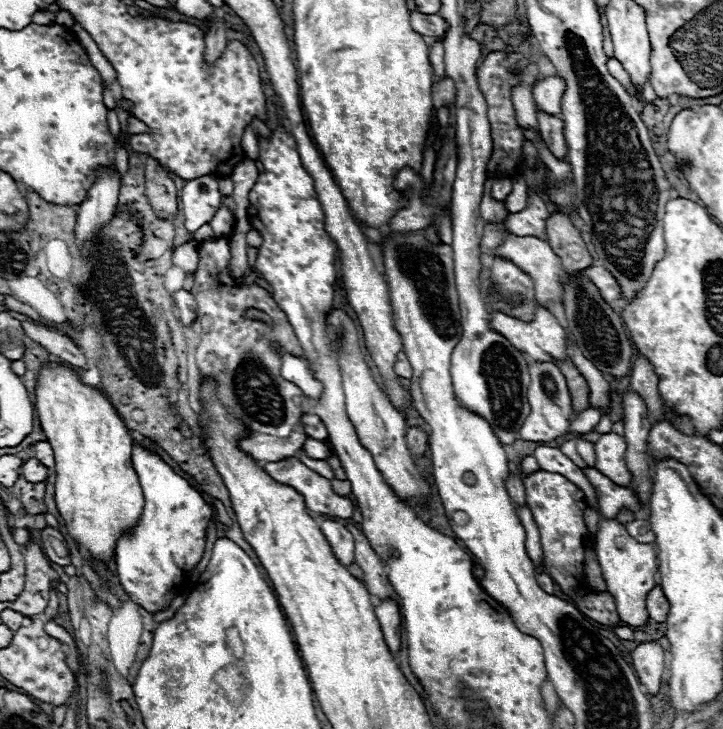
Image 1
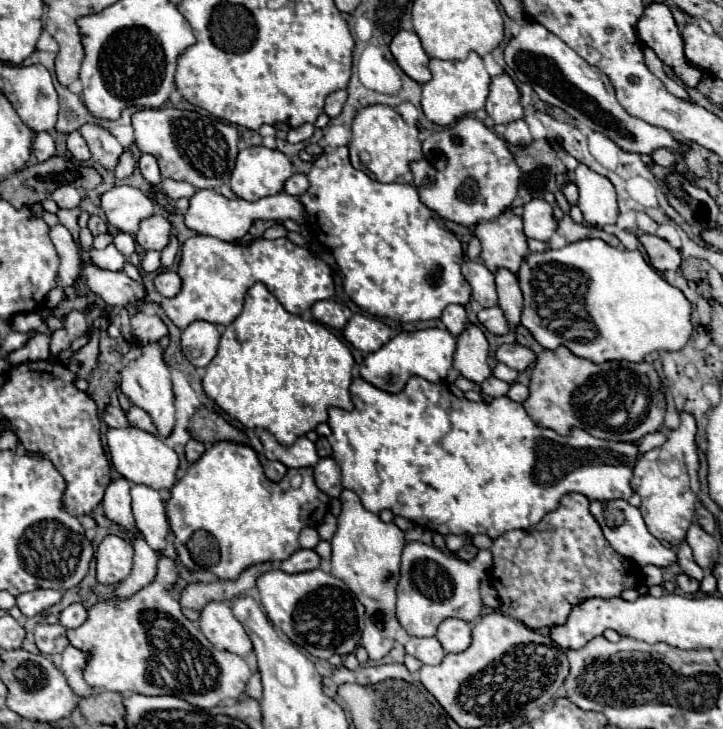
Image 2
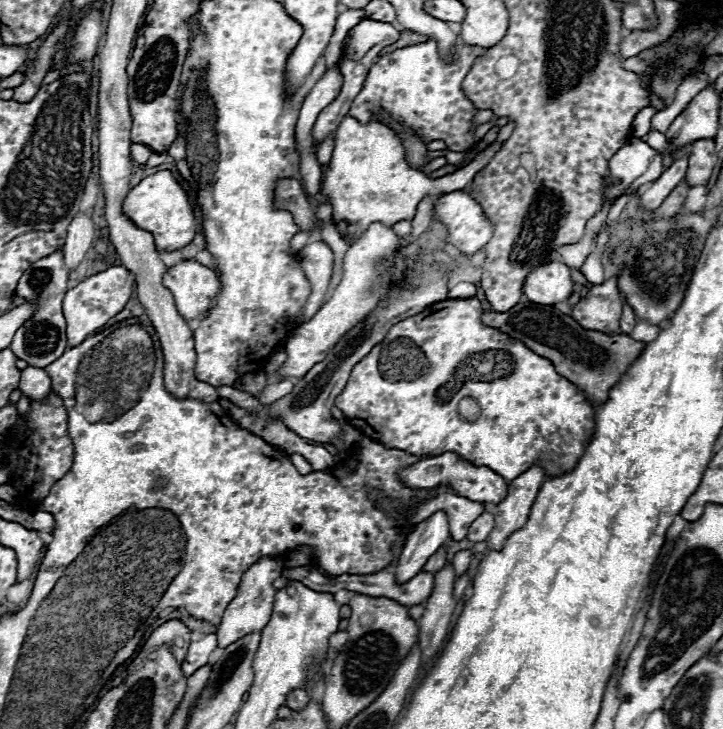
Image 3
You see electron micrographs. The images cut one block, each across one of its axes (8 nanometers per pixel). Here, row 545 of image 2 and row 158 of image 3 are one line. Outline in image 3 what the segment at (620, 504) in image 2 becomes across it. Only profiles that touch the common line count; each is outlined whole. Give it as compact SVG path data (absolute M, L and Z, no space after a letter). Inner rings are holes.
M630 136L626 144L610 158L610 186L604 188L604 204L616 200L624 194L632 194L642 184L654 182L662 170L662 156L651 148L644 140Z

